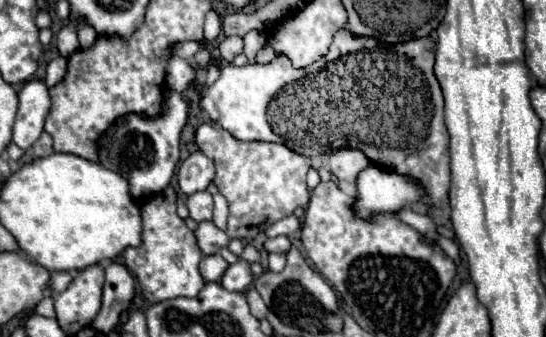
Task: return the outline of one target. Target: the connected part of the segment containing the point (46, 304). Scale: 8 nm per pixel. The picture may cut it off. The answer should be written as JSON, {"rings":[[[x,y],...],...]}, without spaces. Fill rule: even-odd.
{"rings":[[[47,297],[39,302],[35,307],[35,312],[50,318],[55,318],[54,300],[52,297]]]}

